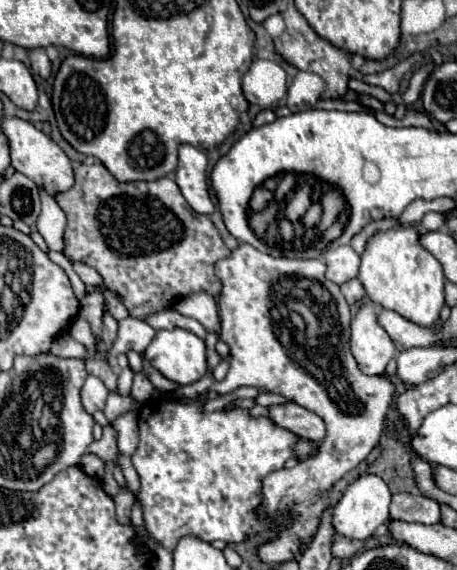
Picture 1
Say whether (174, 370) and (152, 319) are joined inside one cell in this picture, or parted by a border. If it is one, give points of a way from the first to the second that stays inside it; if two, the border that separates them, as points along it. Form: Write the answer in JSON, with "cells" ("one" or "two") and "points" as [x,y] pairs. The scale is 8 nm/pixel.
{"cells":"two","points":[[156,331],[160,329],[173,330],[173,328],[184,328],[184,330],[190,330],[198,338],[206,341]]}

